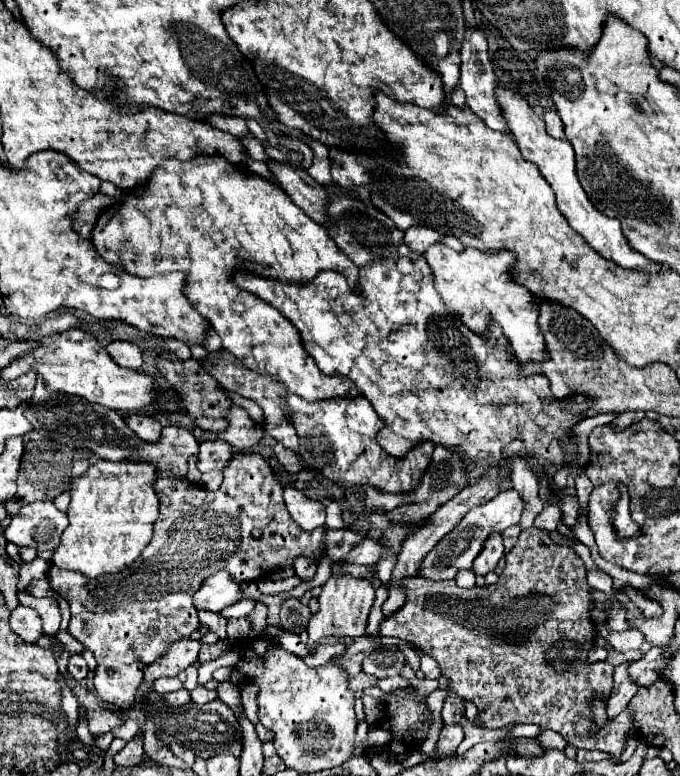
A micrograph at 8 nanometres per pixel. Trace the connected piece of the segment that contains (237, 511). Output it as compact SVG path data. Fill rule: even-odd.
M247 451L235 453L217 491L207 491L201 485L193 485L187 481L187 477L161 477L159 483L155 483L161 509L153 527L153 539L131 567L125 567L113 575L101 575L99 579L91 581L85 575L51 565L47 575L49 585L57 589L71 605L69 633L97 659L97 679L93 679L93 685L99 699L123 709L133 705L135 691L143 681L143 667L161 657L173 641L191 635L199 627L197 609L191 599L207 575L225 569L237 581L257 581L267 577L277 567L293 565L297 557L307 557L311 561L319 561L323 557L325 527L317 527L315 531L301 531L295 527L281 497L277 495L281 491L279 485L281 483L275 479L269 463L259 453ZM253 529L261 529L259 539L253 537Z

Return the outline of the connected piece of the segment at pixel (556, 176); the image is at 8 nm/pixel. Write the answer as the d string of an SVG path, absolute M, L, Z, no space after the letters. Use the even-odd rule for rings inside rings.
M497 85L497 99L499 99L499 105L503 109L503 115L507 119L507 127L509 127L509 133L513 135L513 139L517 141L519 149L521 149L521 155L533 163L539 165L541 169L541 175L547 179L547 183L553 187L555 195L557 195L557 207L559 211L565 215L567 223L599 253L603 255L605 259L617 263L619 267L625 267L625 269L633 269L633 271L641 271L641 273L657 273L657 271L663 271L663 265L655 263L655 261L649 261L645 255L641 255L639 251L635 251L625 235L621 233L621 225L619 225L619 219L611 219L611 217L605 217L601 215L595 205L587 199L587 193L583 191L581 183L579 183L579 177L577 177L577 163L575 163L575 153L573 153L573 147L569 141L559 141L559 139L553 139L547 131L545 131L545 123L543 119L539 119L533 109L527 105L527 101L523 101L523 97L519 97L517 93L513 93L511 89L505 89L501 85Z

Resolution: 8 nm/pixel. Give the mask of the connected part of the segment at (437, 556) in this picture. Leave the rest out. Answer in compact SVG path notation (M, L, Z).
M509 489L509 491L503 491L499 493L495 499L491 499L489 503L481 505L481 507L475 507L471 509L461 523L455 525L455 529L451 533L447 533L437 545L433 551L427 553L427 557L423 559L421 563L421 569L417 575L421 577L427 577L427 579L453 579L457 569L471 569L473 565L473 559L479 555L479 551L483 549L483 541L495 533L495 531L505 531L507 527L511 525L517 525L521 515L525 511L525 499L515 491L515 489Z

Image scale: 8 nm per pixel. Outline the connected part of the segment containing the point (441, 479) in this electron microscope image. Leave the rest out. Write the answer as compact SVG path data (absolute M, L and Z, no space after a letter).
M435 445L435 451L433 451L433 457L431 457L431 463L429 467L425 469L425 475L421 477L419 485L411 491L407 491L405 495L411 499L411 503L407 505L401 505L401 507L395 507L393 511L389 511L389 519L397 525L393 525L393 529L389 527L385 531L385 535L381 537L383 543L391 545L393 547L393 553L391 555L385 555L379 563L377 563L377 577L381 579L381 583L389 585L391 581L391 573L393 573L393 567L395 567L395 557L399 553L399 545L401 541L397 541L397 533L401 529L401 523L403 521L409 521L409 523L417 523L421 519L427 519L427 515L433 515L443 503L447 503L451 497L455 497L459 491L463 491L463 487L467 487L467 471L463 471L463 459L459 459L459 455L447 451L447 447L439 447Z

